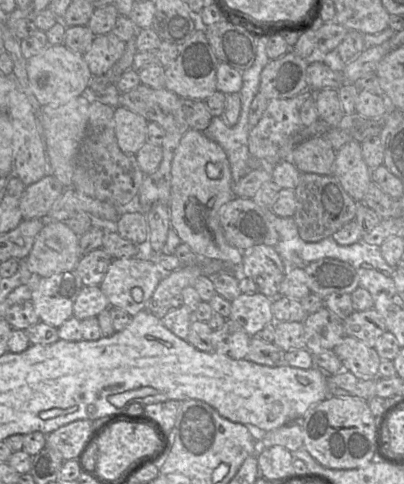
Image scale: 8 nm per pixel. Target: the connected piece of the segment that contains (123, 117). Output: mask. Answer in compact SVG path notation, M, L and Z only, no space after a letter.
M117 106L114 113L115 136L119 148L127 154L136 154L146 143L148 121L124 106Z

